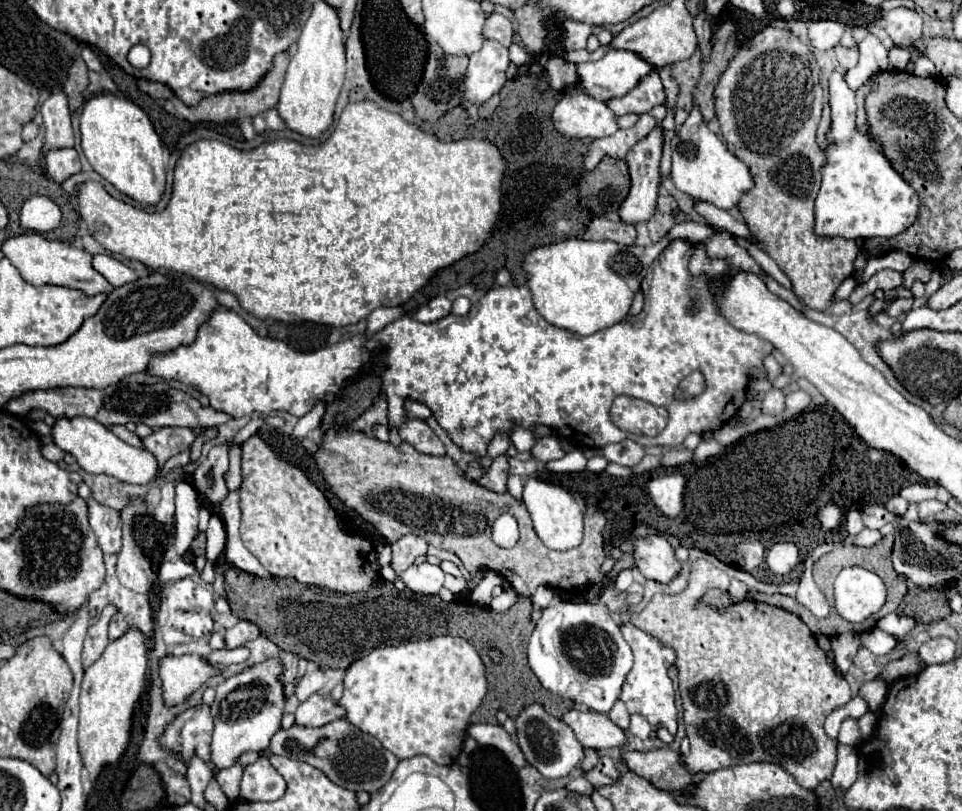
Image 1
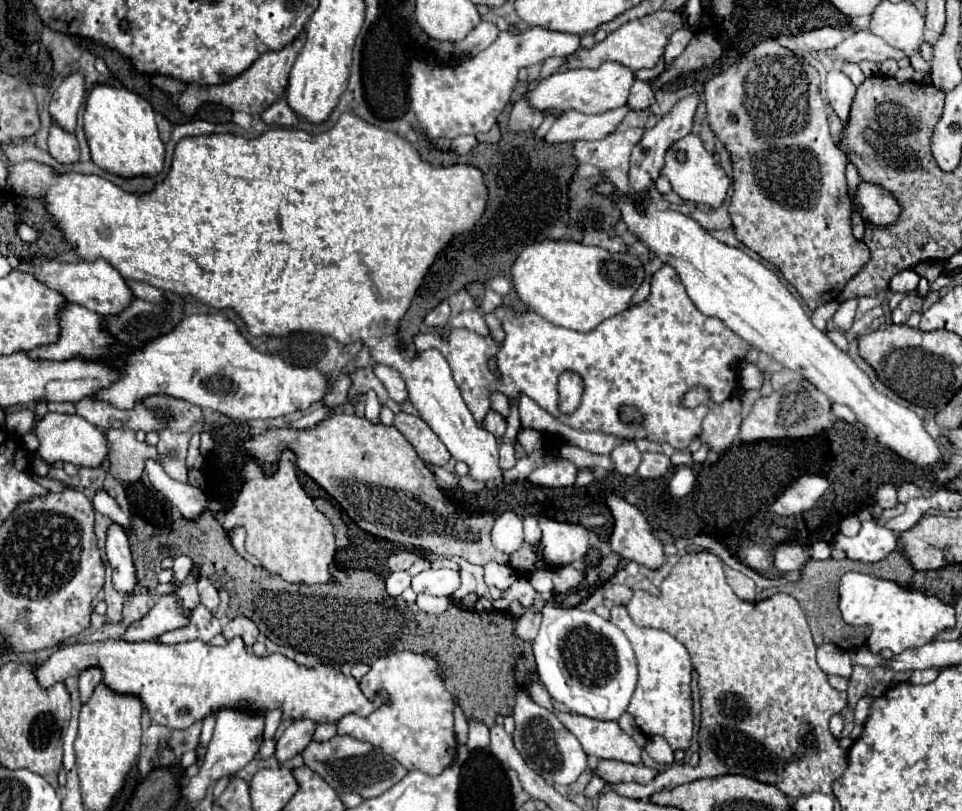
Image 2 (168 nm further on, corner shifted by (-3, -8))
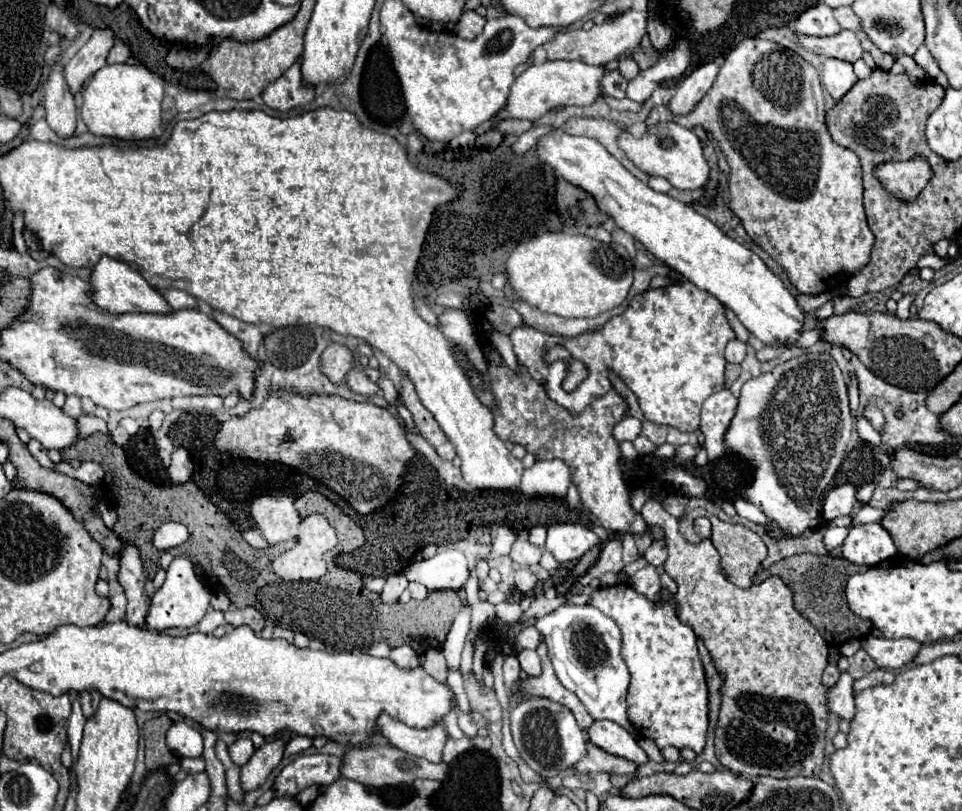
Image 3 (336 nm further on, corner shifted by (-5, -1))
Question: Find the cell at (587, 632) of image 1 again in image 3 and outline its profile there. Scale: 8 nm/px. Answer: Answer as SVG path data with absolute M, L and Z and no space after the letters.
M566 605L538 619L534 625L542 641L548 647L548 657L552 661L558 681L572 691L588 709L592 719L610 719L634 733L626 717L626 695L630 685L630 671L620 653L622 633L614 619L604 615L592 605Z

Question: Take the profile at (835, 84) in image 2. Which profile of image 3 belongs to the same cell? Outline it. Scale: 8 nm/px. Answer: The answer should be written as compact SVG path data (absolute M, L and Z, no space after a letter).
M826 59L822 71L822 85L828 89L834 101L840 101L856 81L858 77L852 69L852 63L840 59Z

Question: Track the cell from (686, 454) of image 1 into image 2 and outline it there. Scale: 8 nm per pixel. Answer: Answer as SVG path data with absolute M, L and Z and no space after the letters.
M644 452L642 462L638 466L640 478L660 478L670 468L670 458L666 454L656 452Z

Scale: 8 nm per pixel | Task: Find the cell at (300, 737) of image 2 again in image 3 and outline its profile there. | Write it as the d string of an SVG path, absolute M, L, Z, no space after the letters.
M282 737L266 741L262 747L258 747L252 759L242 767L242 777L240 777L242 789L252 791L260 787L266 781L266 777L272 773L272 769L282 761L284 749L286 743L282 741Z

